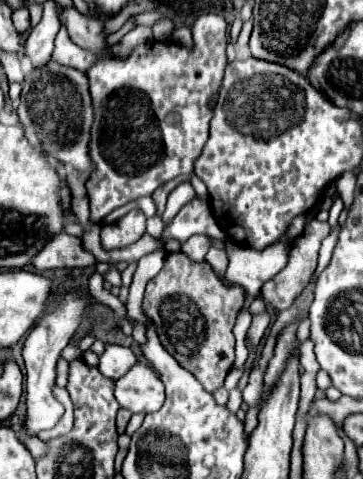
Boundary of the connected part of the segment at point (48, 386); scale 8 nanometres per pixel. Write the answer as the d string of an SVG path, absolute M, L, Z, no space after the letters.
M84 291L66 293L54 313L46 313L46 315L42 315L42 319L38 319L36 327L32 329L32 333L28 335L28 339L24 343L22 355L24 355L24 363L26 363L26 399L28 399L28 415L26 415L24 427L26 427L28 435L38 435L40 431L52 429L64 415L64 407L56 401L56 397L52 393L52 389L56 387L56 363L60 359L62 349L68 345L70 337L78 329L84 307L86 307Z

